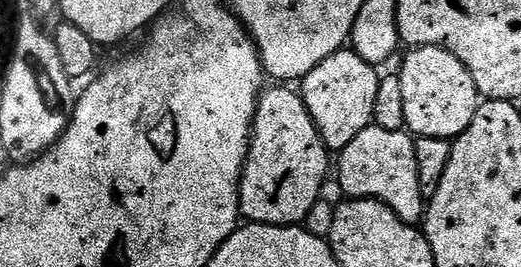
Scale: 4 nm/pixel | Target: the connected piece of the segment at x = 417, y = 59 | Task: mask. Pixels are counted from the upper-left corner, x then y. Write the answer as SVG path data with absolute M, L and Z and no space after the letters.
M423 46L406 51L399 75L403 86L403 114L405 127L414 137L430 136L453 140L461 136L471 118L475 118L479 97L475 78L455 58L453 52L439 46Z

